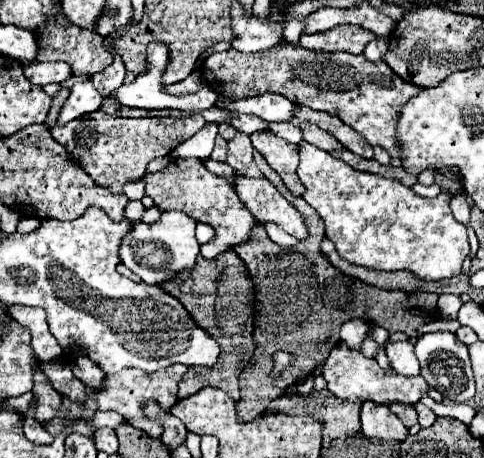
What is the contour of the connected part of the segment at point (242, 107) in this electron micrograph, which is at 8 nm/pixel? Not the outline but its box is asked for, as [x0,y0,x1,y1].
[216,93,295,122]

